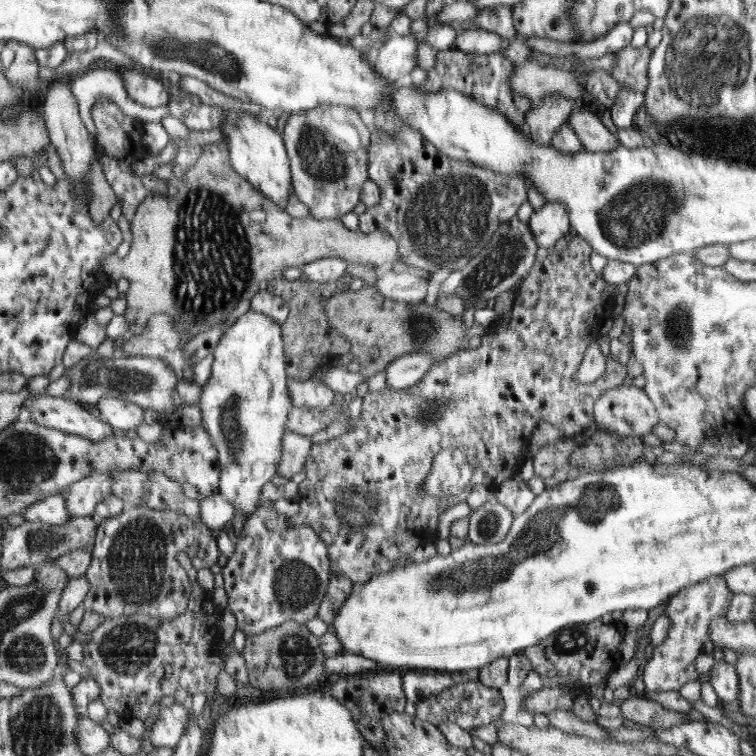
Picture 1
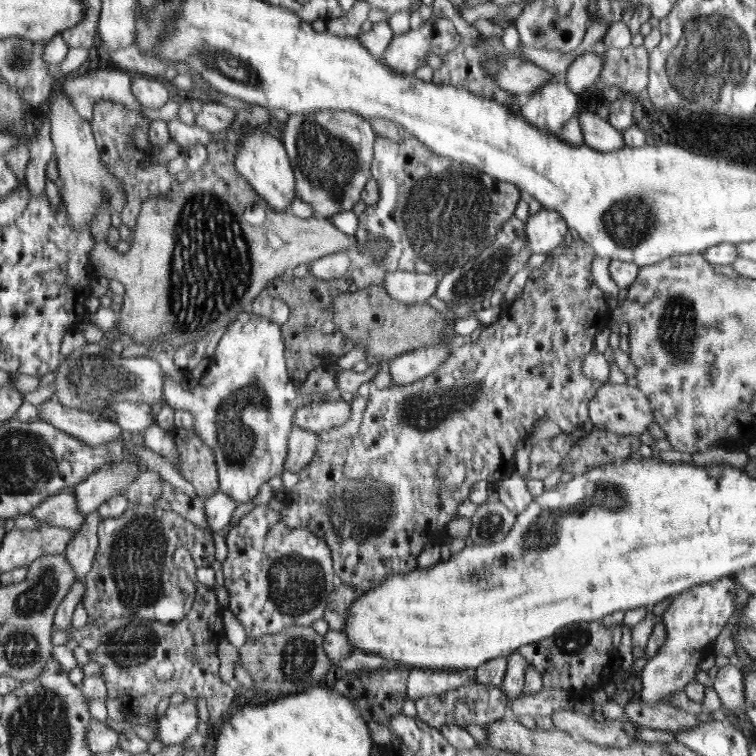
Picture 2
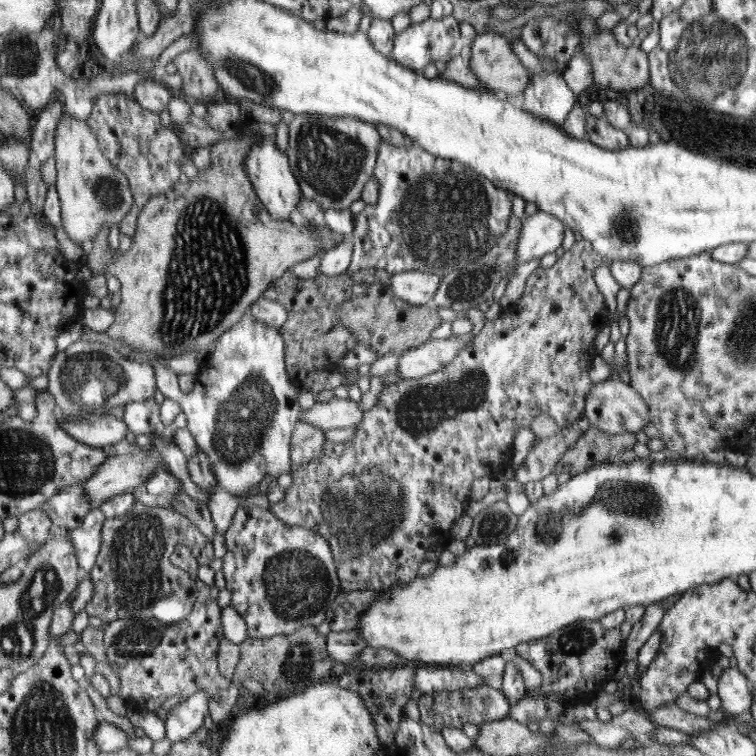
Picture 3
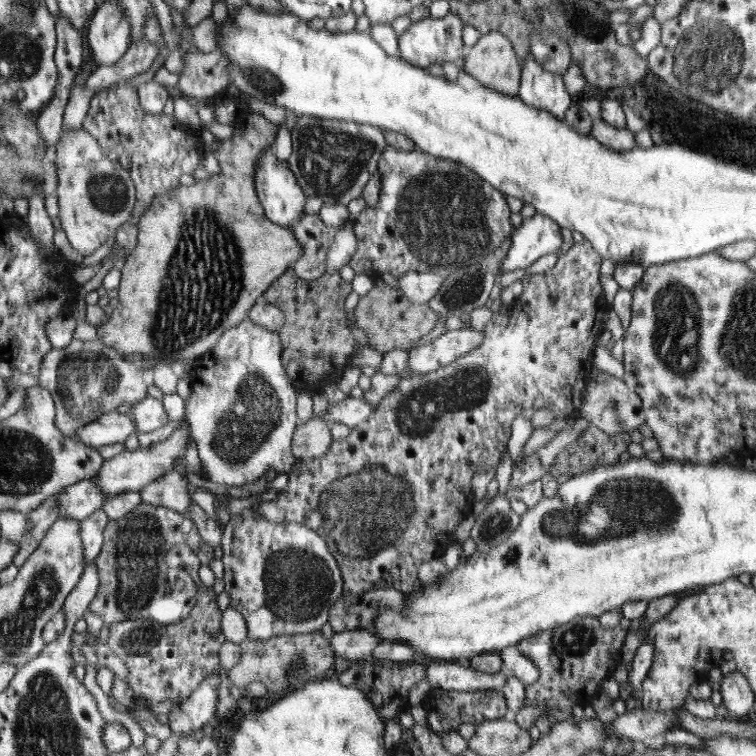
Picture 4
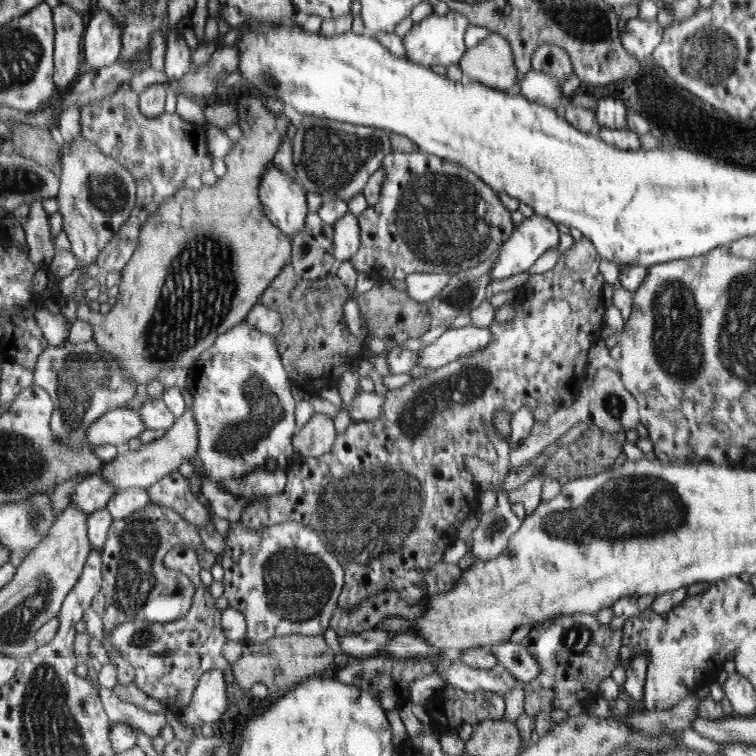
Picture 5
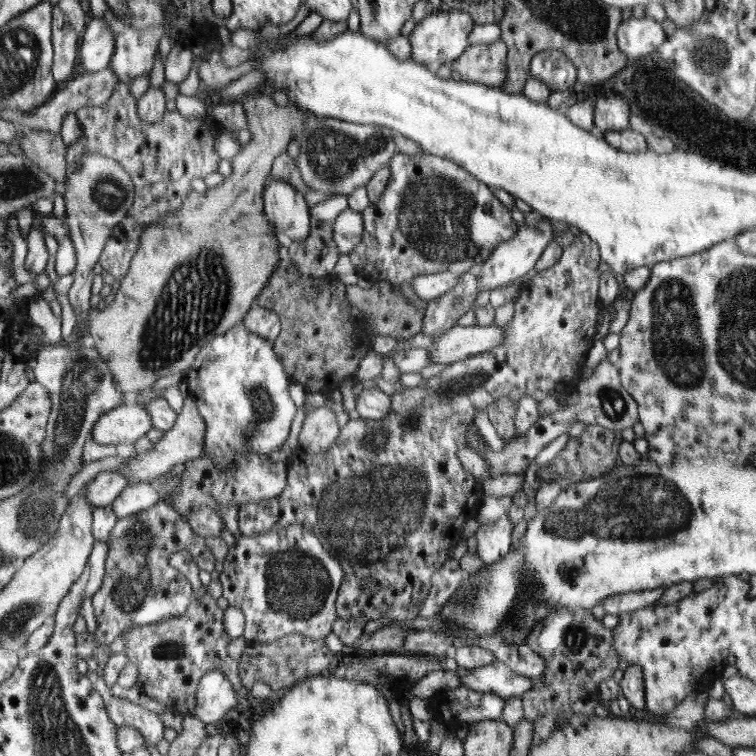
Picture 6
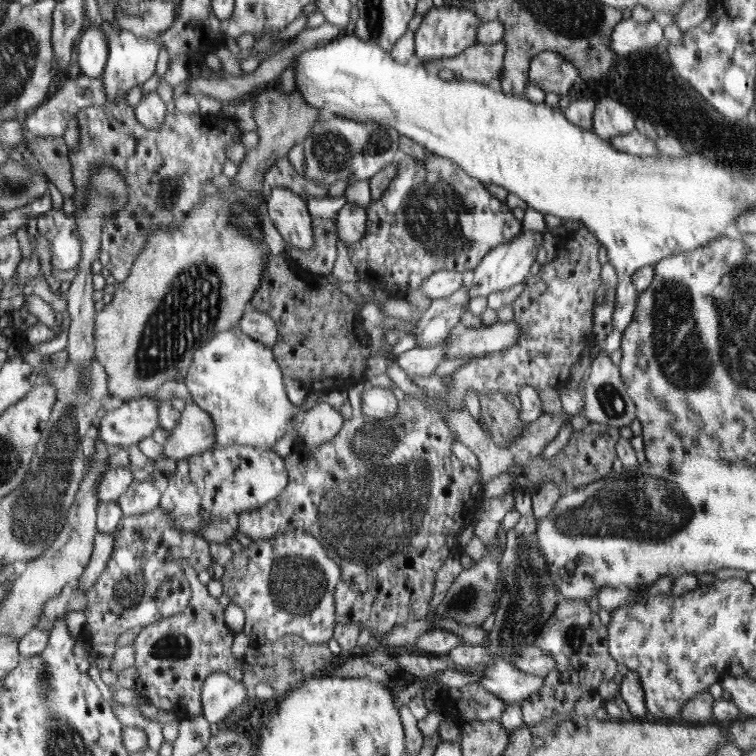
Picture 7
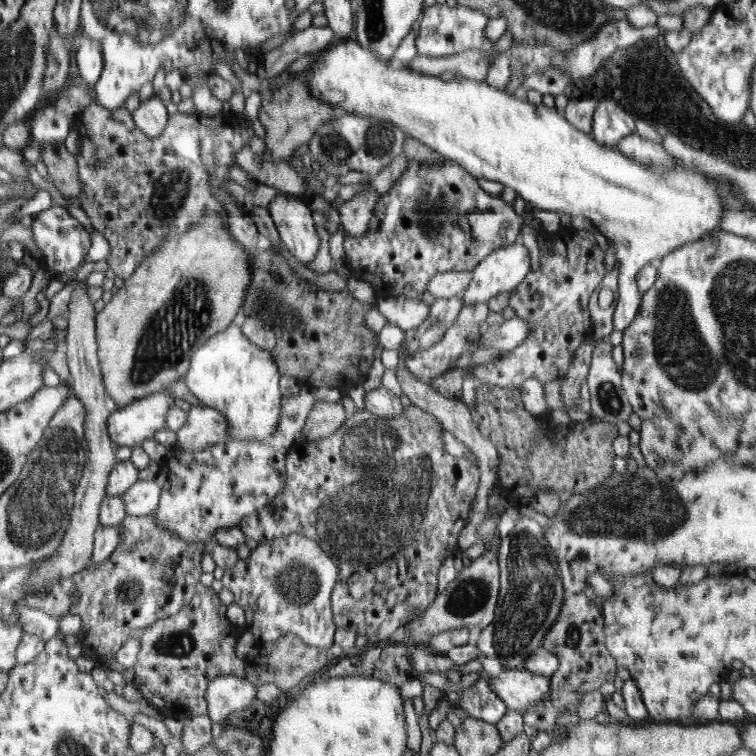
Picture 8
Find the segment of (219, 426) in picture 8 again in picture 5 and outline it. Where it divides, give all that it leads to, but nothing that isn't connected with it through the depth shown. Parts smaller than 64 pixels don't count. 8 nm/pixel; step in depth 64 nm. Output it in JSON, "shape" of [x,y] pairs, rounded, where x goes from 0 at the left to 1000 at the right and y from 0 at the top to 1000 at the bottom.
{"shape":[[[249,512],[239,515],[239,520],[246,534],[245,544],[218,573],[181,595],[155,603],[135,618],[134,626],[155,646],[155,651],[163,646],[194,647],[228,623],[233,623],[241,611],[254,610],[261,603],[262,565],[254,542],[255,524]]]}

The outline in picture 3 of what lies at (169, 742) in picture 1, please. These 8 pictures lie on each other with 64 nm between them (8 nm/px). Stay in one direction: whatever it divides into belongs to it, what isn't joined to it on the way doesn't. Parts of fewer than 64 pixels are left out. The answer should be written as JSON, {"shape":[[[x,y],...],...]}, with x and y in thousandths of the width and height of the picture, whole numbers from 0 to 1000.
{"shape":[[[262,914],[238,929],[218,948],[220,976],[228,981],[249,978],[270,959],[270,950],[276,944],[276,918]]]}

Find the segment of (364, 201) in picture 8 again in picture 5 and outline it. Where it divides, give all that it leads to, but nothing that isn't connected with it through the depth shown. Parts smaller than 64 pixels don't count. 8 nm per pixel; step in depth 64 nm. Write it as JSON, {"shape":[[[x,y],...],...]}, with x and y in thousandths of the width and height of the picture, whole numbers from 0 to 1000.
{"shape":[[[463,279],[440,296],[439,339],[442,347],[463,345],[476,324],[476,300],[472,287]]]}

